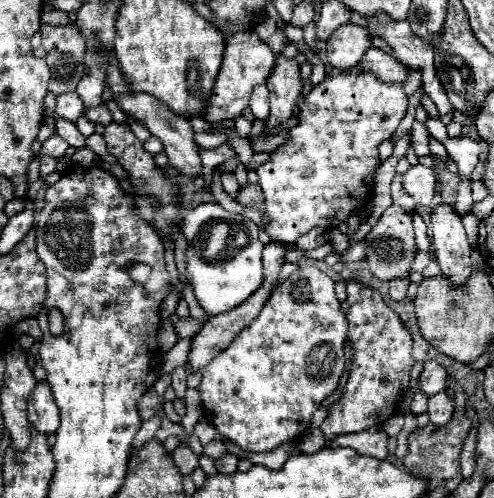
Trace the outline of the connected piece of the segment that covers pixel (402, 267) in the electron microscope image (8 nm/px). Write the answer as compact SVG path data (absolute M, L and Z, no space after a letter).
M392 203L384 215L378 219L378 223L368 233L368 267L378 279L404 279L410 275L410 263L416 257L416 239L414 239L414 227L412 227L412 215L414 211L406 211L404 207Z

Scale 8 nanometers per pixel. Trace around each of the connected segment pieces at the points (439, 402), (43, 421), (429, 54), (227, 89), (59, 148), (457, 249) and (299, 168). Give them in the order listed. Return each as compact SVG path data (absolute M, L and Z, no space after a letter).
M440 391L438 395L428 399L428 417L436 425L444 425L452 419L454 413L454 401L448 397L446 391Z
M38 383L28 399L28 419L36 431L48 435L56 433L60 425L60 411L54 403L48 383Z
M376 15L376 19L368 19L368 21L370 21L370 25L374 27L374 31L376 31L376 33L378 33L378 35L380 35L380 37L382 37L382 39L394 49L396 57L398 57L406 67L410 67L412 71L416 71L416 69L422 71L422 87L424 87L424 91L432 97L434 105L438 107L440 121L442 121L444 125L448 125L448 123L452 121L452 117L454 117L454 107L450 105L450 101L448 101L448 97L446 97L446 91L442 89L440 79L438 79L438 75L436 75L433 45L414 35L412 29L410 29L410 23L408 23L408 21L392 23L390 19L384 19L384 15Z
M240 31L226 39L224 59L216 77L216 83L212 87L212 97L208 99L208 105L202 113L202 119L208 123L218 123L226 119L234 119L242 115L242 109L248 107L248 99L252 95L254 85L262 85L268 79L268 73L274 67L276 55L270 51L270 47L254 33L254 31Z
M52 135L52 137L42 145L42 155L50 155L50 157L54 157L54 159L60 159L60 157L64 157L66 149L68 149L68 143L66 143L64 139L60 139L58 135Z
M438 205L430 219L434 229L432 243L436 247L440 273L452 283L452 287L466 285L472 275L472 249L466 239L462 217L456 215L450 205Z
M364 71L326 77L322 83L314 85L300 105L298 125L288 131L284 145L280 145L270 155L270 159L256 169L266 197L266 211L272 217L270 225L264 231L272 239L296 243L296 239L310 229L338 227L354 211L362 209L370 199L372 179L380 165L378 145L396 131L406 113L406 105L408 99L400 85L384 83Z

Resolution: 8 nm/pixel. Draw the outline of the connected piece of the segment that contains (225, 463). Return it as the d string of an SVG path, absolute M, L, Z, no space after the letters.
M226 453L222 459L216 461L216 469L224 475L230 475L236 471L236 465L238 465L238 457L236 455Z

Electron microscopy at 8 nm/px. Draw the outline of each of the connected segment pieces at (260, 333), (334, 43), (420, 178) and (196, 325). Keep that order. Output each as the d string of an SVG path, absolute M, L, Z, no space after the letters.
M300 267L298 271L298 279L288 279L284 281L272 295L270 299L264 303L260 315L252 321L252 325L248 325L246 329L240 331L240 335L224 349L220 351L210 363L208 367L204 367L202 371L202 385L200 385L200 397L202 397L202 407L204 407L204 413L206 417L212 419L212 425L226 437L230 439L232 443L236 443L238 447L242 447L244 451L250 451L250 453L260 453L260 451L274 451L276 447L280 447L282 443L286 441L294 441L296 437L302 435L302 429L304 425L310 423L314 411L320 407L320 403L334 393L334 389L338 387L338 381L340 381L340 375L344 371L344 343L346 343L346 333L348 333L348 321L346 321L346 313L342 311L342 305L340 301L336 299L336 293L334 293L334 281L322 273L320 269L316 267Z
M342 25L328 39L328 63L336 69L356 67L370 47L372 39L364 27Z
M424 165L410 167L404 173L404 189L416 201L416 205L428 207L436 195L436 175Z
M188 317L188 319L180 319L180 321L176 323L176 331L178 331L180 337L188 337L188 339L192 339L200 329L202 329L202 323L200 323L198 319L192 319L192 317Z

